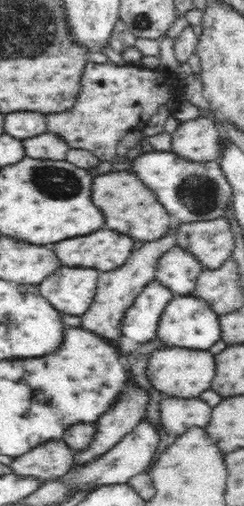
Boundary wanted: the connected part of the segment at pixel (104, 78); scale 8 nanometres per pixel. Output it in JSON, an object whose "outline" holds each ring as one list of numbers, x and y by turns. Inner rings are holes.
{"outline":[[88,61,81,75,81,88,77,104,66,112,47,114,47,130,63,136,70,148,92,152,99,160,117,157,117,143,134,129,146,126,164,104,174,103,175,109,184,104,179,89,179,78,171,72,155,72,156,68,143,69,133,65,98,64]]}

